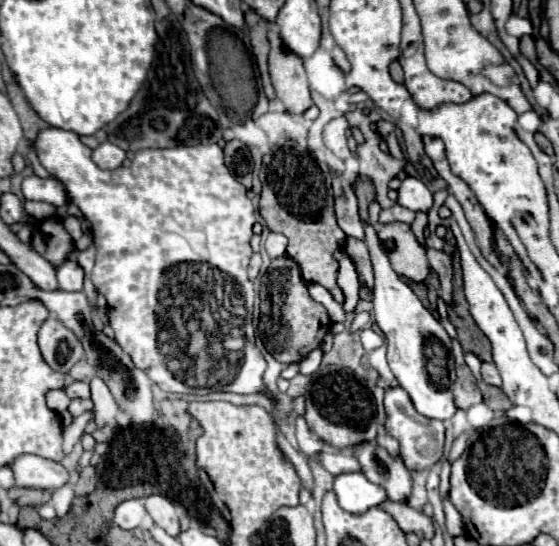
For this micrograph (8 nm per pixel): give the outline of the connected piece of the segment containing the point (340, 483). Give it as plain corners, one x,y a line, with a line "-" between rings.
361,472
337,474
333,480
333,492
343,510
361,514
385,500
385,490
369,482

